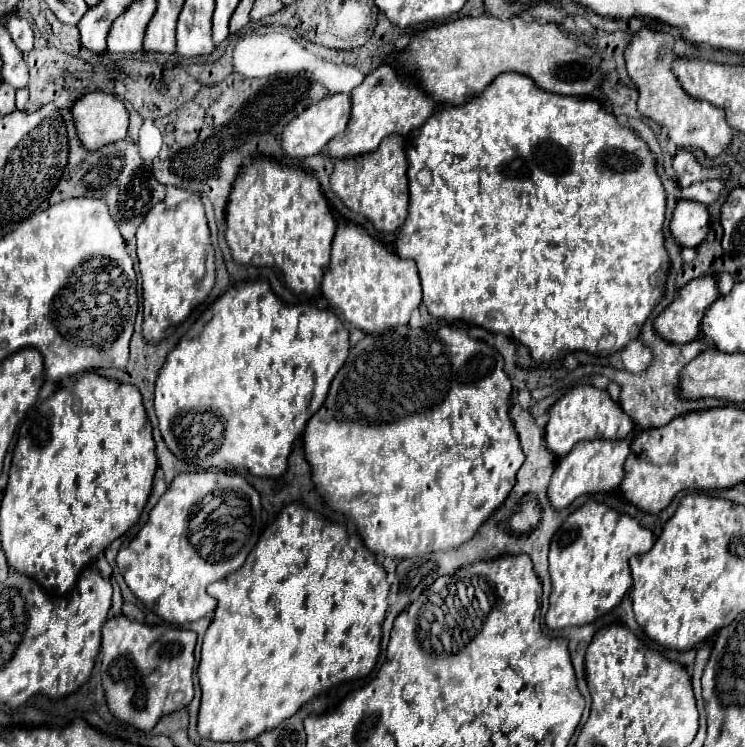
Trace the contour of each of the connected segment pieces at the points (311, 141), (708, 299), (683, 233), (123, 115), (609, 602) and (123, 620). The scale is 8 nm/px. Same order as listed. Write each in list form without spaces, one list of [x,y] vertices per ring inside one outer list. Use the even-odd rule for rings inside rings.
[[[337,93],[337,95],[323,97],[319,103],[307,107],[307,111],[303,111],[295,119],[291,119],[291,123],[287,123],[287,127],[283,129],[283,137],[281,137],[281,149],[289,157],[299,157],[299,159],[321,153],[325,149],[325,145],[335,135],[345,131],[345,127],[349,123],[349,113],[351,113],[351,99],[349,99],[349,95]]]
[[[705,275],[689,281],[677,291],[677,297],[653,321],[657,335],[669,343],[689,343],[699,335],[701,317],[719,297],[715,277]]]
[[[677,201],[669,229],[681,247],[697,247],[709,233],[707,207],[695,201]]]
[[[91,91],[71,107],[79,141],[87,151],[117,143],[127,135],[129,113],[123,101],[111,93]]]
[[[587,501],[571,513],[551,539],[549,573],[553,587],[545,625],[549,629],[587,625],[619,605],[631,587],[629,557],[647,553],[653,543],[653,533],[641,527],[637,519],[617,513],[603,503]]]
[[[125,615],[107,619],[101,643],[101,681],[109,711],[123,723],[141,731],[151,731],[163,715],[187,707],[193,699],[195,639],[197,635],[189,629],[141,625],[129,621]]]

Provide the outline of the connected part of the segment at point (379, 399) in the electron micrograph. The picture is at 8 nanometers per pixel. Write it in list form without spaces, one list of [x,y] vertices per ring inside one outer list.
[[[441,325],[441,327],[421,327],[421,329],[397,329],[385,335],[367,335],[361,339],[351,351],[345,365],[335,375],[329,395],[323,407],[309,419],[305,433],[303,433],[303,447],[305,459],[311,467],[311,481],[329,509],[343,513],[359,527],[359,535],[363,537],[365,545],[375,555],[385,555],[393,559],[407,559],[425,555],[431,551],[445,551],[459,547],[461,543],[469,541],[479,525],[507,499],[515,485],[515,473],[523,465],[525,455],[519,445],[517,431],[513,429],[509,417],[509,395],[511,395],[511,381],[503,369],[501,353],[485,341],[469,337],[465,329]]]

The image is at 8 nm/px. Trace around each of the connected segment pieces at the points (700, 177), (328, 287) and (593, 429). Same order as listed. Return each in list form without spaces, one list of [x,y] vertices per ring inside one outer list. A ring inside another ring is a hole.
[[[679,149],[677,155],[673,157],[673,169],[679,181],[679,187],[689,187],[695,181],[705,181],[705,179],[725,179],[729,175],[727,167],[703,167],[697,163],[697,159],[685,151]]]
[[[345,223],[337,227],[333,237],[331,263],[321,282],[321,295],[329,301],[329,309],[365,333],[387,331],[409,323],[409,315],[421,303],[421,283],[413,260],[407,261],[391,253],[375,241],[363,227]]]
[[[579,385],[567,391],[551,409],[549,409],[549,423],[545,427],[547,447],[557,455],[565,457],[577,441],[589,439],[625,439],[633,433],[631,417],[607,395],[605,389],[597,389],[593,385]]]

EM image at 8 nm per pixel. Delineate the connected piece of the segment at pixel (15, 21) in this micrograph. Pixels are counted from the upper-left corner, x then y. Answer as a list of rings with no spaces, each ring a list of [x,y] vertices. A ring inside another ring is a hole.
[[[13,13],[7,21],[7,31],[11,33],[13,43],[21,53],[29,53],[33,49],[33,29],[25,17]]]

